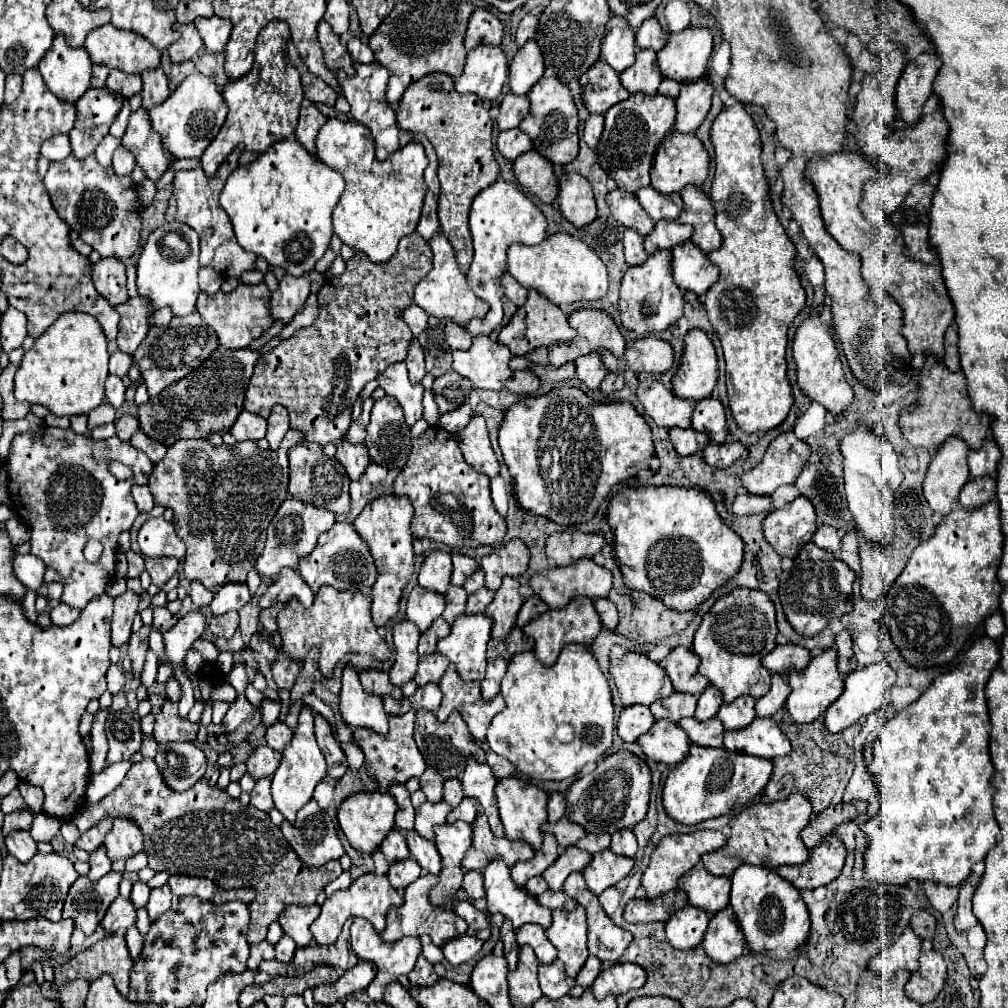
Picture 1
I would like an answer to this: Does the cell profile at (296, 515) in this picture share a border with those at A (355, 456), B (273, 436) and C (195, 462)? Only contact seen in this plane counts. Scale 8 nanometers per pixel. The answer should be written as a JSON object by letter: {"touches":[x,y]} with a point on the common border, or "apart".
{"A":"apart","B":"apart","C":{"touches":[266,530]}}

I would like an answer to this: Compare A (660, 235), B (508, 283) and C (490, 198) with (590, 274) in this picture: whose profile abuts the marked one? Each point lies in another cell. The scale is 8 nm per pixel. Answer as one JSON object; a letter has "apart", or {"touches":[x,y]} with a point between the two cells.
{"A":"apart","B":{"touches":[516,280]},"C":{"touches":[522,243]}}

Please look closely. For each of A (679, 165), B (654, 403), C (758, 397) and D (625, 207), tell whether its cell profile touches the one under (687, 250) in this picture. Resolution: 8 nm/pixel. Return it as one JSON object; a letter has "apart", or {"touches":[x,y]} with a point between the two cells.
{"A":"apart","B":"apart","C":{"touches":[718,274]},"D":"apart"}

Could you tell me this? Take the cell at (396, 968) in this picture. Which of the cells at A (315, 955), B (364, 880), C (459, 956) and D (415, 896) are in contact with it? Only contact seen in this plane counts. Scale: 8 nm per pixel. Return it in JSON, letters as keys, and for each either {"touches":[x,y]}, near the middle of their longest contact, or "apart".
{"A":{"touches":[350,942]},"B":{"touches":[369,922]},"C":"apart","D":{"touches":[397,939]}}

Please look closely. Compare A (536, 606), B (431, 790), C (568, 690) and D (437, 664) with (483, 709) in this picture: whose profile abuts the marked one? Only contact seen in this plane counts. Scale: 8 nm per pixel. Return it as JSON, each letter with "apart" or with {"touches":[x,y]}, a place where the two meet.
{"A":"apart","B":"apart","C":{"touches":[496,714]},"D":{"touches":[443,673]}}

